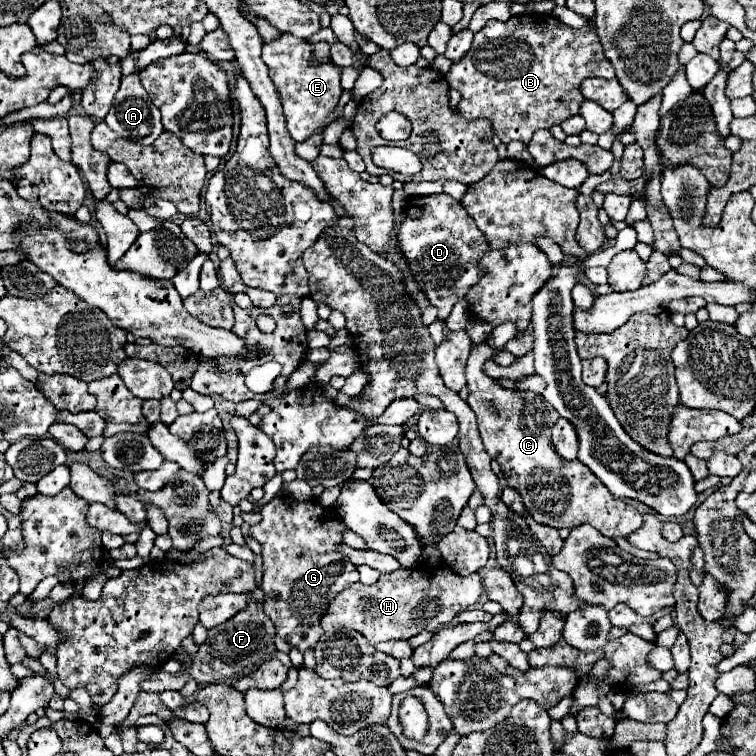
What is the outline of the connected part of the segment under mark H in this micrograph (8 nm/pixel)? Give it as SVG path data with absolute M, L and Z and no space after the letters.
M434 565L428 567L428 571L420 569L420 567L412 567L412 569L398 569L396 573L382 573L378 577L378 581L374 585L362 585L362 583L354 583L352 587L340 591L334 601L330 603L326 615L322 617L322 627L324 631L330 629L354 629L358 633L362 633L372 645L378 645L380 641L392 641L392 639L408 639L420 631L438 631L440 627L448 625L460 611L468 609L470 605L474 605L480 595L484 591L484 583L482 583L482 575L470 573L470 575L458 575L454 571L450 571L448 567L442 565Z

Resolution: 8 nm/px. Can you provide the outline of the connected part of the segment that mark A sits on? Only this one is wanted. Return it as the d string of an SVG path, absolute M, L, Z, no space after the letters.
M136 73L122 79L114 105L104 121L112 131L120 133L120 137L140 145L152 145L164 131L160 111L152 105Z

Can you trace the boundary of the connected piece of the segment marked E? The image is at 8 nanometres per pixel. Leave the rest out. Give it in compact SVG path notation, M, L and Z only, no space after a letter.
M282 33L278 39L262 45L262 59L270 69L272 83L278 89L284 115L286 115L286 127L290 131L290 137L294 141L306 141L326 125L326 119L334 113L338 99L342 95L340 87L340 67L332 61L326 63L312 63L312 43L306 39L292 37L288 33Z

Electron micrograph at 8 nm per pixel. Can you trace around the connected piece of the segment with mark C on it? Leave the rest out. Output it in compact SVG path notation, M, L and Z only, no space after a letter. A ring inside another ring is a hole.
M486 341L472 345L464 369L470 389L466 401L478 417L478 429L488 455L492 459L496 455L502 473L510 475L510 479L506 479L508 485L512 485L522 495L522 501L532 517L538 523L556 529L572 529L582 523L590 523L608 537L628 537L632 531L636 531L642 525L642 515L632 505L612 497L606 485L600 485L600 481L596 481L596 475L592 475L584 463L580 463L578 459L564 461L554 451L550 431L560 417L556 409L552 409L552 405L548 405L542 395L518 395L512 389L504 389L498 379L492 379L484 373L484 363L496 353L500 351L490 347ZM486 401L492 401L498 411L492 413Z

